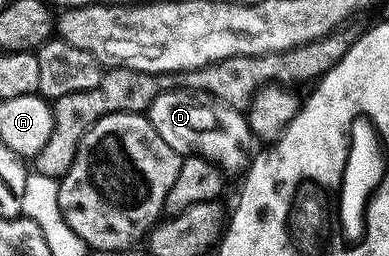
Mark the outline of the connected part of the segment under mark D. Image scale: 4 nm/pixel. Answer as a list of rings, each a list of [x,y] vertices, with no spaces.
[[[169,90],[164,92],[164,96],[156,96],[156,100],[152,100],[148,117],[152,128],[160,132],[162,139],[177,154],[207,158],[222,167],[223,171],[245,171],[256,153],[256,137],[247,115],[233,110],[210,94],[196,90]]]

